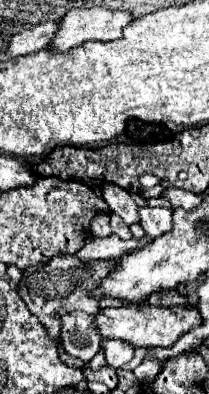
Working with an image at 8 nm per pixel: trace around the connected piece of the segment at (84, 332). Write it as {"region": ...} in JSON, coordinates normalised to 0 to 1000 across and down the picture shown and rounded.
{"region":[[[325,792],[287,817],[306,888],[354,909],[431,919],[478,888],[478,853],[459,843],[450,807],[411,792]]]}

